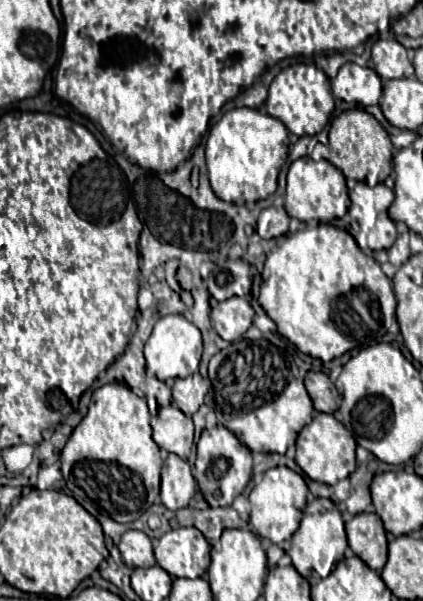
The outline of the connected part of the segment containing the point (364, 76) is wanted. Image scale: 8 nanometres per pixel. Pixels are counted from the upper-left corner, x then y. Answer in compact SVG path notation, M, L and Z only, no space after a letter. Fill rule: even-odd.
M346 62L332 80L332 94L344 102L372 106L382 96L382 80L372 68Z

